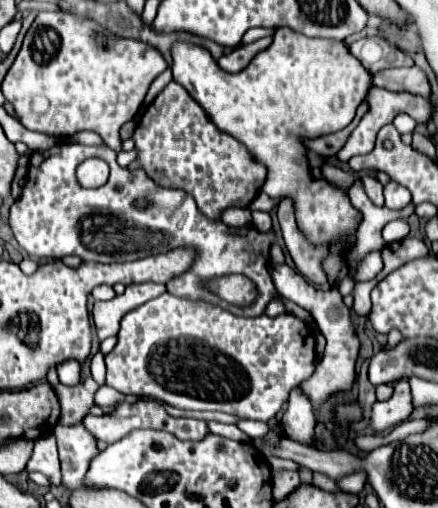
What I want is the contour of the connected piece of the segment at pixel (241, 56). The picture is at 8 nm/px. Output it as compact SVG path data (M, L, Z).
M272 37L258 39L258 41L250 43L250 45L238 45L238 47L234 47L232 51L228 51L226 55L222 55L222 57L218 59L218 65L220 65L224 71L228 71L228 73L238 73L238 71L242 71L242 69L256 57L256 53L268 49L270 43L272 43Z

